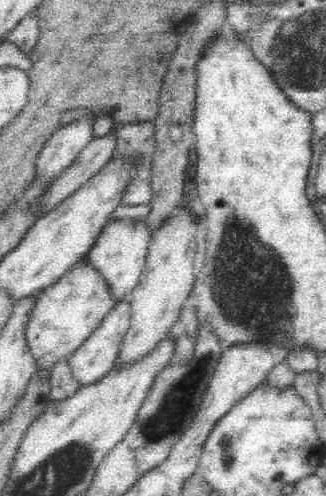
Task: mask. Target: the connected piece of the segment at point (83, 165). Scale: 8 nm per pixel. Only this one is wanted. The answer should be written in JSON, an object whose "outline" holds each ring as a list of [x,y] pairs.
{"outline":[[[112,126],[104,136],[93,137],[54,182],[46,198],[45,212],[55,204],[59,204],[59,201],[69,196],[71,192],[75,192],[77,187],[83,186],[83,182],[87,182],[97,170],[101,170],[101,166],[111,160],[111,154],[117,148],[118,140],[117,130]]]}

